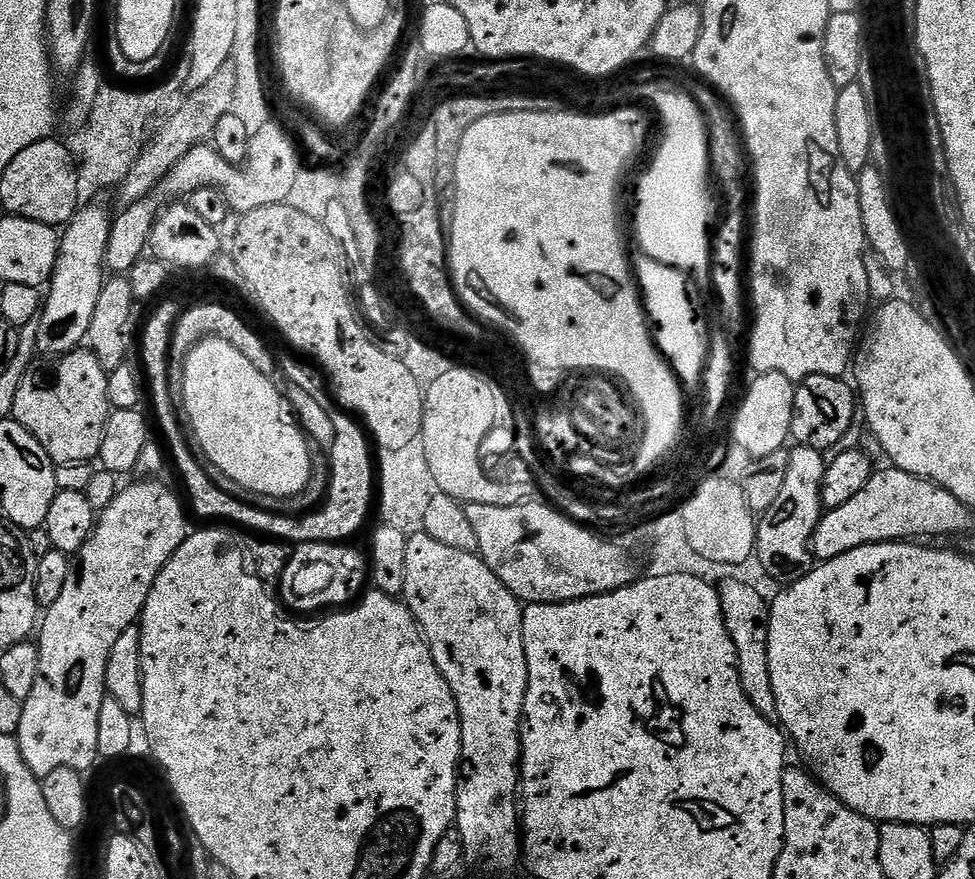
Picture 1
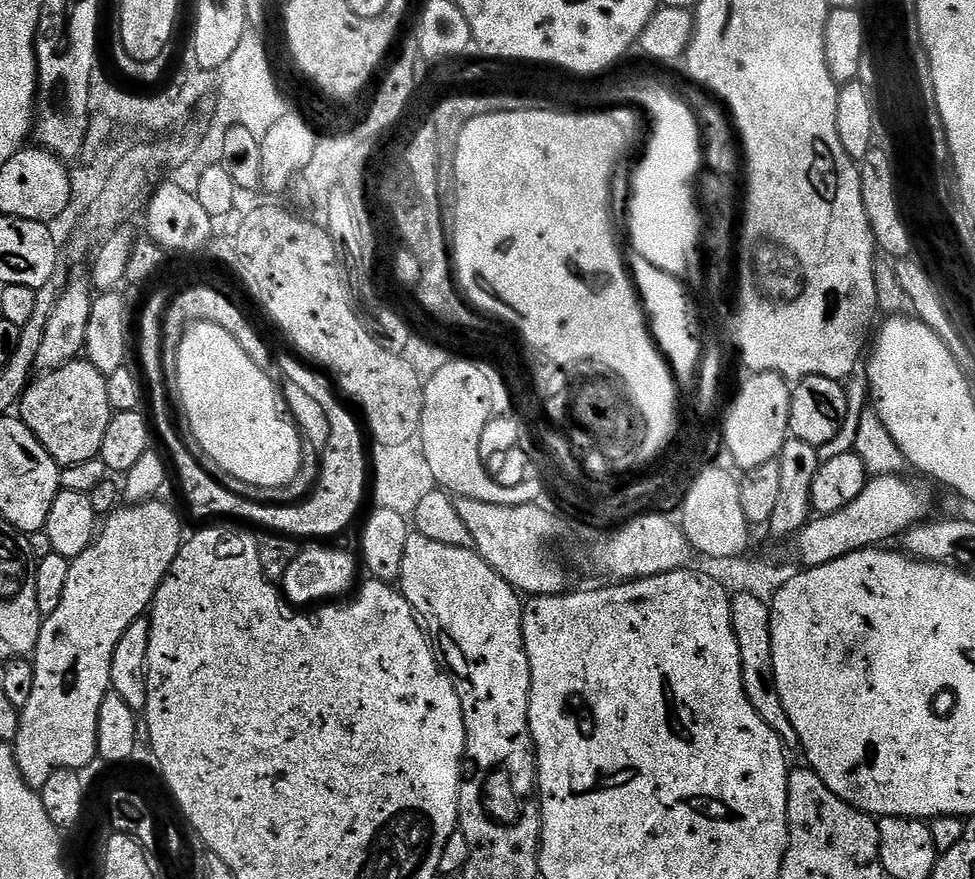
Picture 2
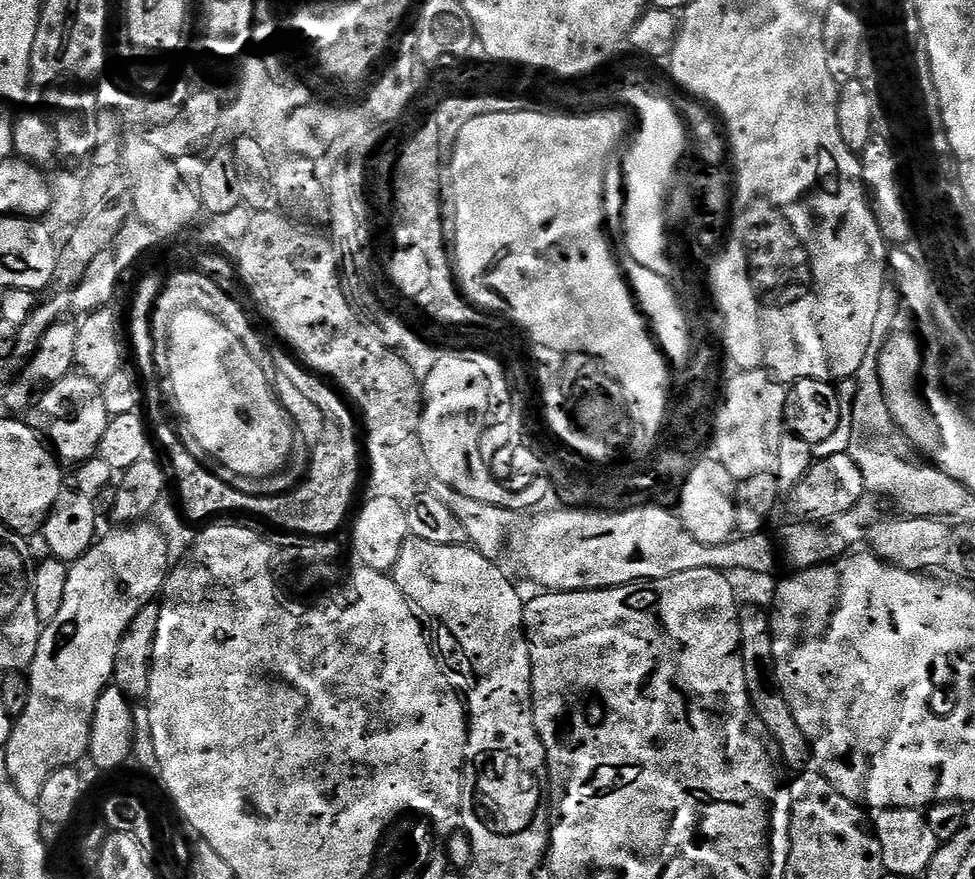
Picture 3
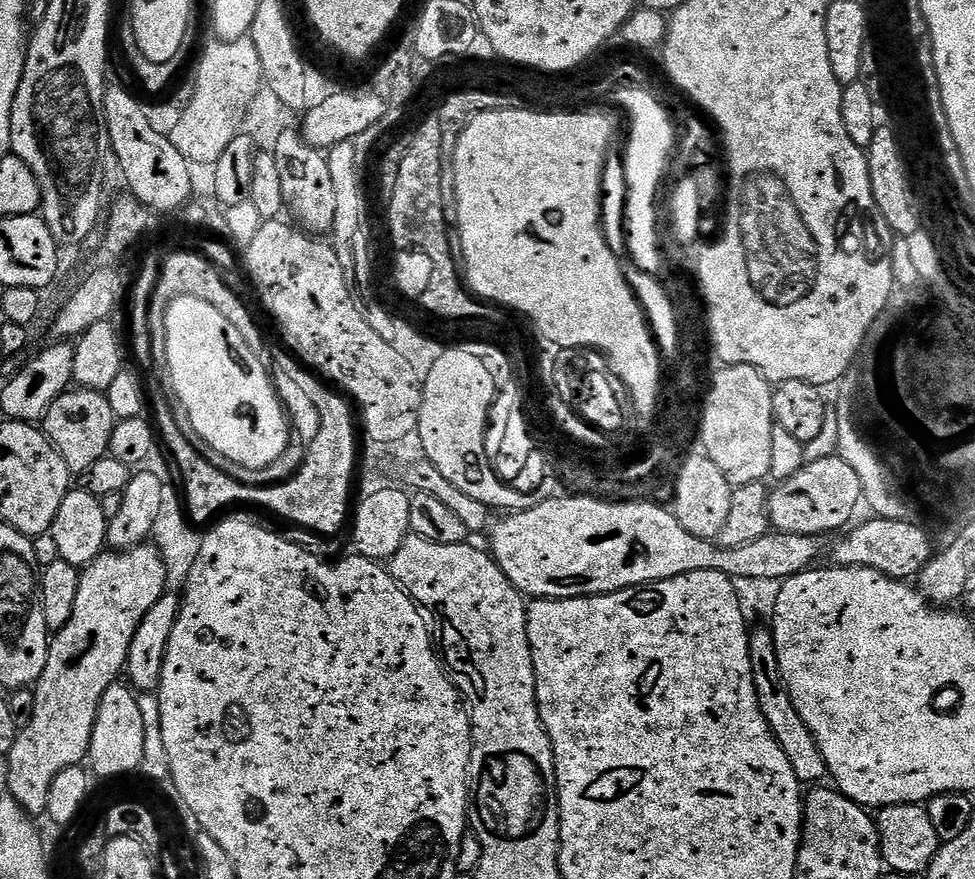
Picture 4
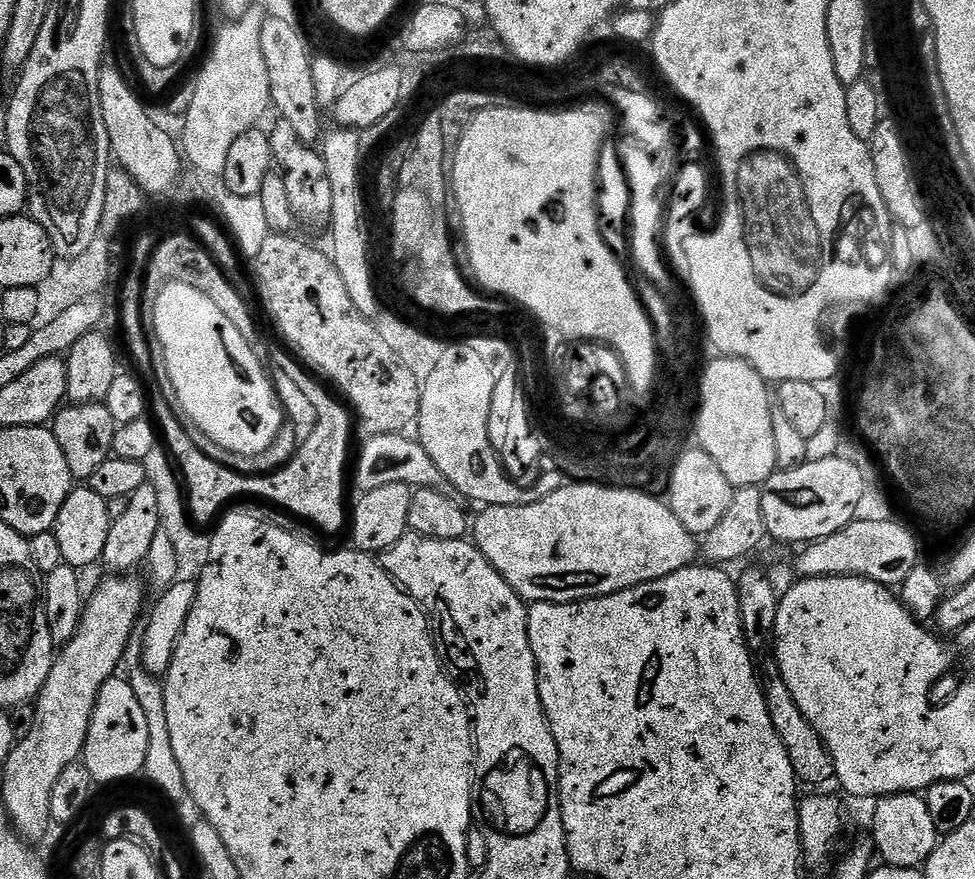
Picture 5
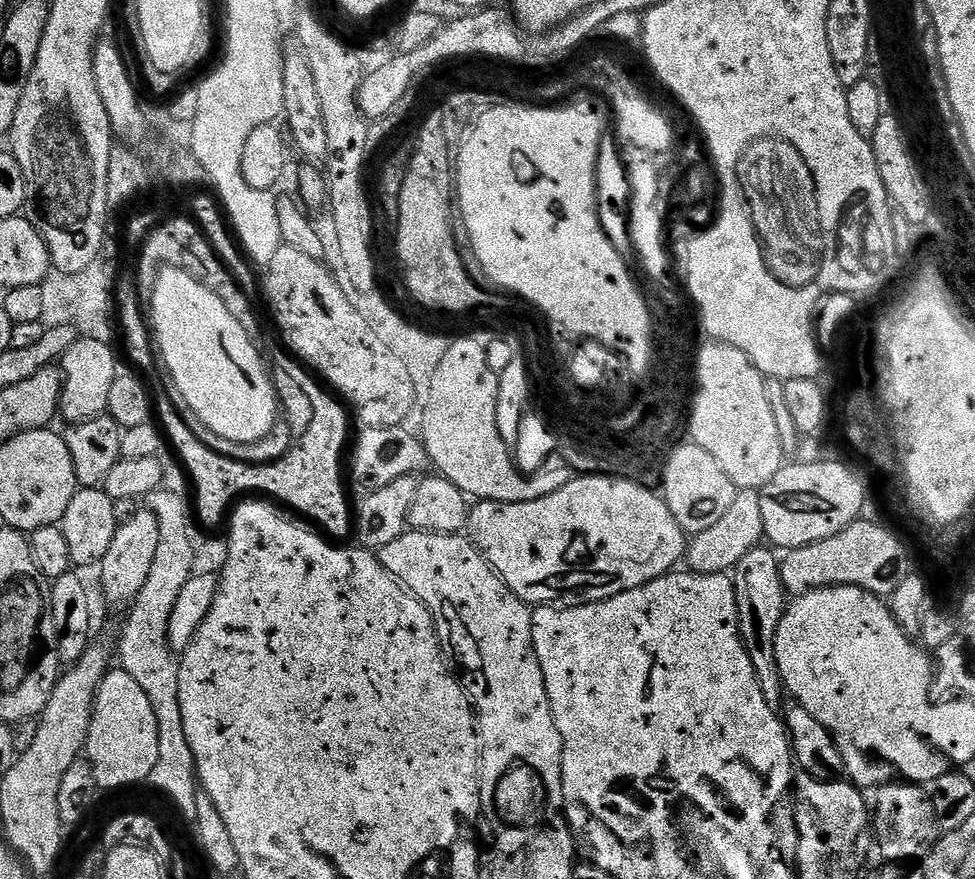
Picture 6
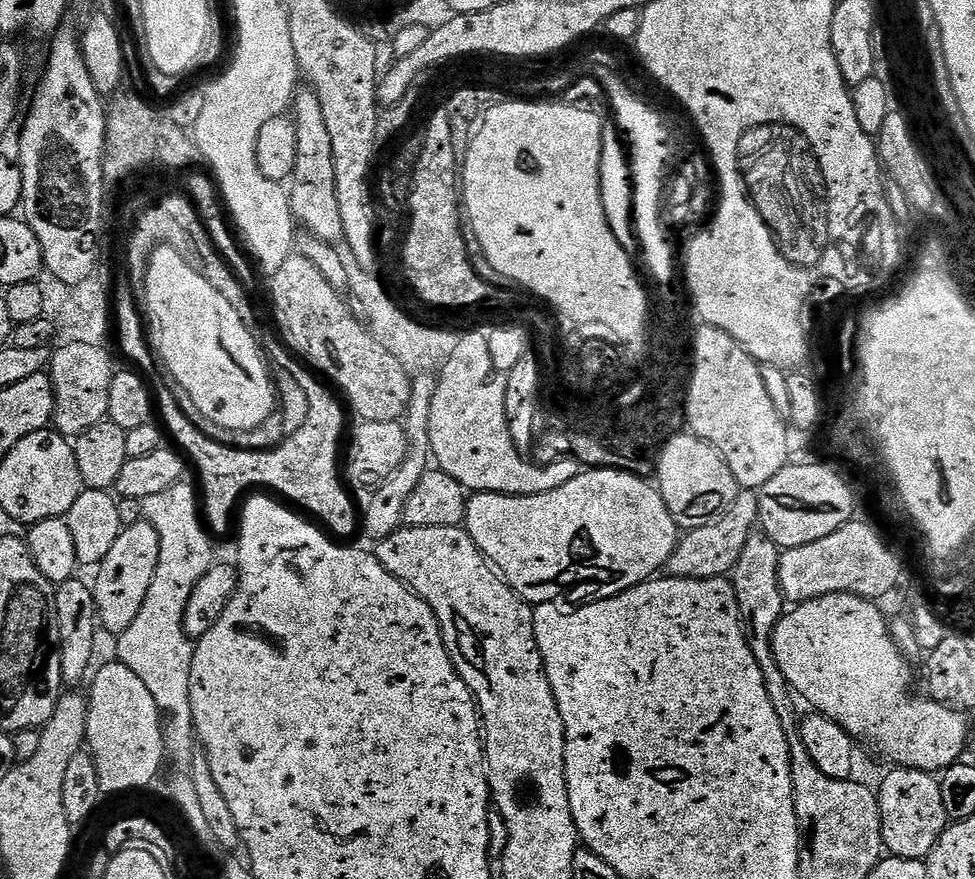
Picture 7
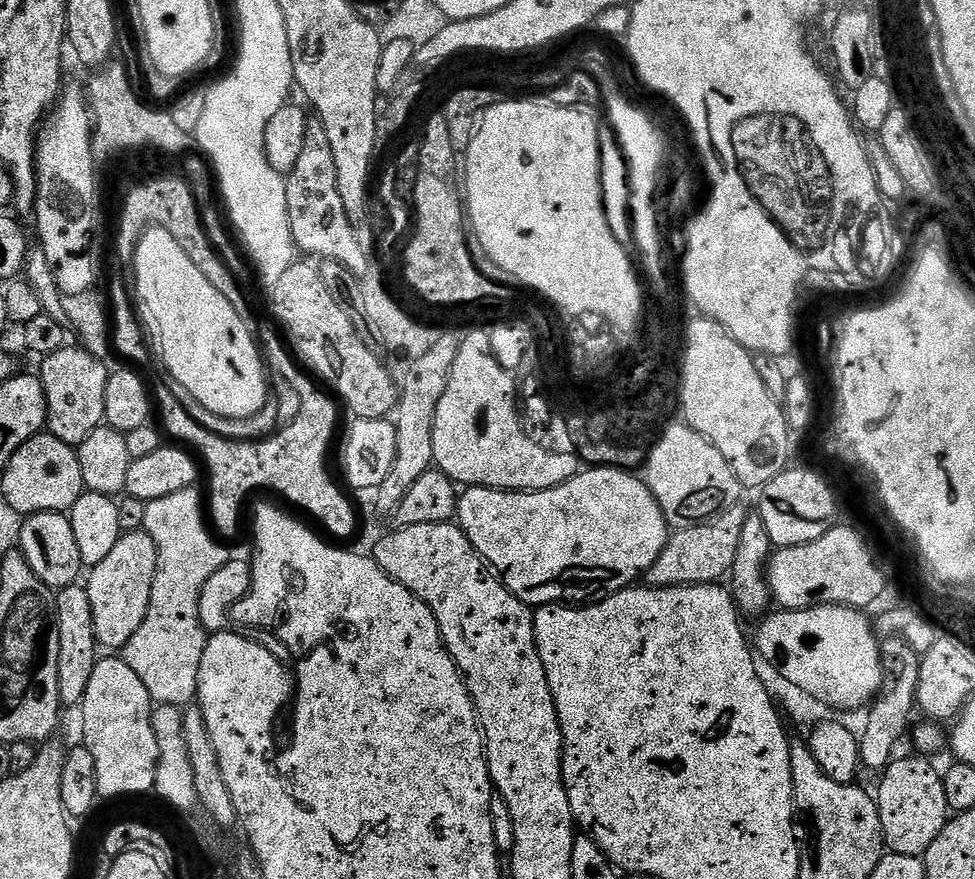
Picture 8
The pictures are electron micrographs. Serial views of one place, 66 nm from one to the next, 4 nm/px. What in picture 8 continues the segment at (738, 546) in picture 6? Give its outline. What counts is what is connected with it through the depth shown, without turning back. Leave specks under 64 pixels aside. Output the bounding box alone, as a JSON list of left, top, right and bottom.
[645,504,747,588]

